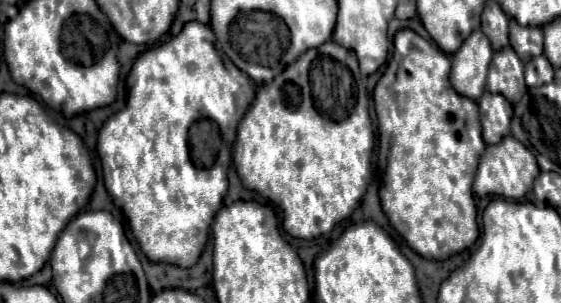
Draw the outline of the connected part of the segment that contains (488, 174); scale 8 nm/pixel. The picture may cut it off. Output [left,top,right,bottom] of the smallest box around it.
[473,135,539,199]

